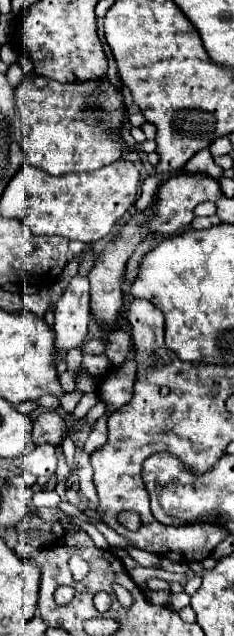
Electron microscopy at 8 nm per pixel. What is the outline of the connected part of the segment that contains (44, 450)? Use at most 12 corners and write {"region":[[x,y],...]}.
{"region":[[37,446],[23,468],[51,476],[57,468],[55,446]]}

